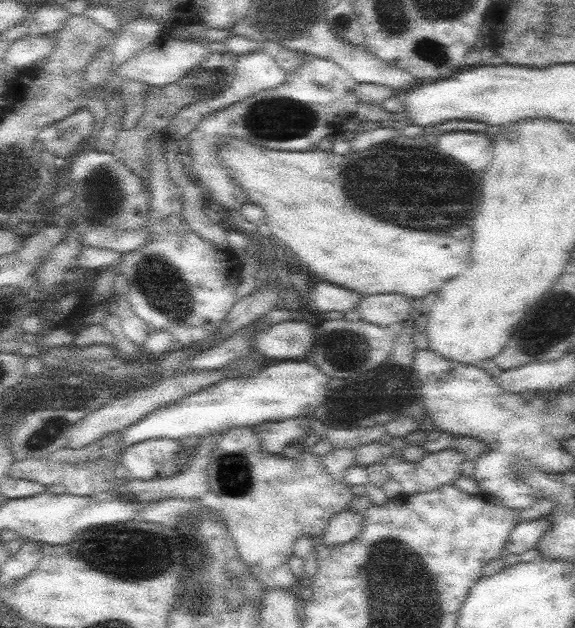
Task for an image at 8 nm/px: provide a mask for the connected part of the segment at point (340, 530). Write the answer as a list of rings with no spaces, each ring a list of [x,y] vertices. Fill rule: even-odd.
[[[343,510],[339,516],[331,518],[329,526],[325,528],[325,532],[321,536],[321,544],[331,550],[339,548],[347,542],[353,542],[355,536],[359,536],[361,528],[363,528],[363,514]]]

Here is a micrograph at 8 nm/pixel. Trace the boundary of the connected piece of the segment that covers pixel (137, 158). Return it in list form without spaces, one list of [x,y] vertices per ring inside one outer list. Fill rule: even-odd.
[[[211,52],[199,66],[195,66],[187,76],[183,76],[181,80],[161,86],[161,88],[147,88],[145,92],[145,108],[143,114],[139,116],[137,124],[131,130],[121,130],[117,134],[117,140],[113,144],[113,158],[119,160],[121,164],[125,164],[125,168],[133,174],[137,174],[143,182],[141,188],[147,194],[149,202],[151,202],[151,150],[149,150],[149,142],[153,136],[163,136],[167,138],[167,130],[173,124],[175,116],[179,112],[183,112],[185,108],[189,108],[191,104],[199,104],[203,100],[213,100],[217,98],[235,78],[235,54],[229,52]]]

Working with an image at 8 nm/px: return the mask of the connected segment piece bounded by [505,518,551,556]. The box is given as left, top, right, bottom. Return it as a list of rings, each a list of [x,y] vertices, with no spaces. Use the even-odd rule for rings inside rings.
[[[543,518],[529,520],[529,522],[519,522],[507,536],[505,544],[505,554],[523,554],[527,550],[533,550],[537,546],[537,540],[549,530],[549,522]]]

